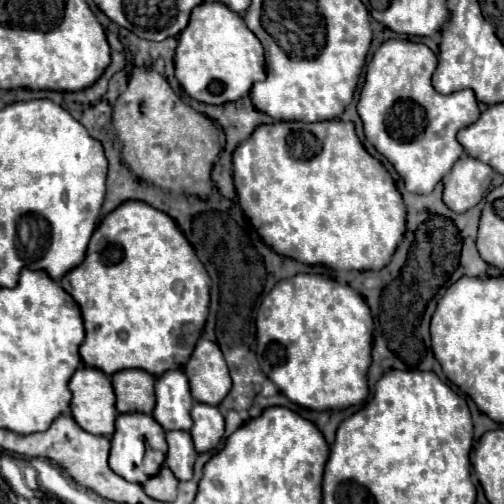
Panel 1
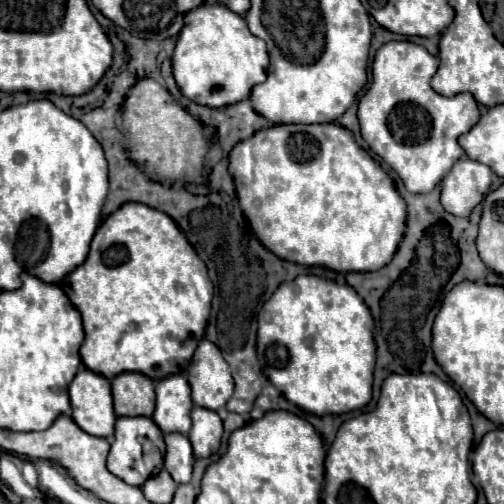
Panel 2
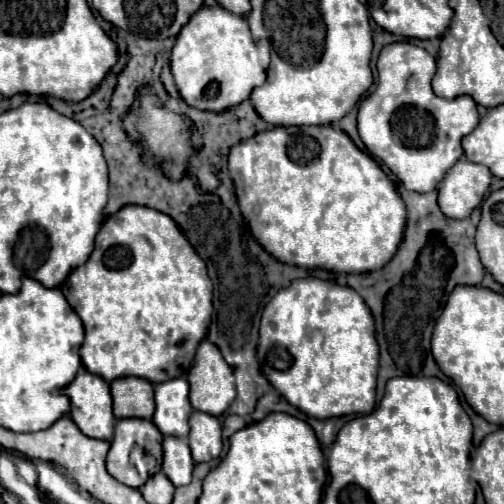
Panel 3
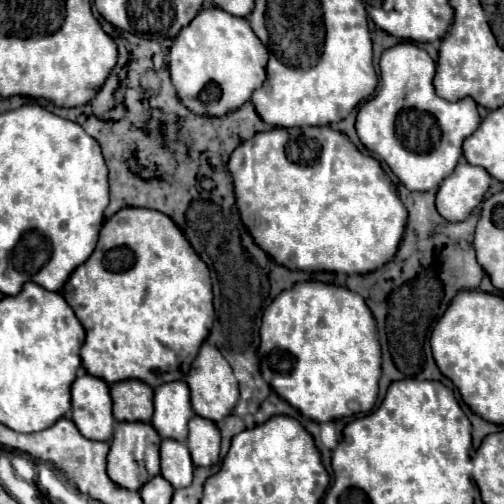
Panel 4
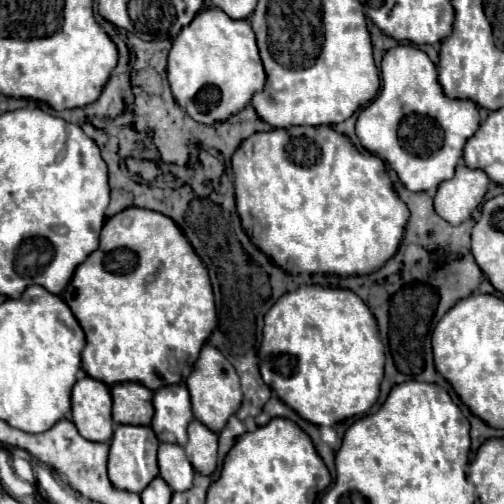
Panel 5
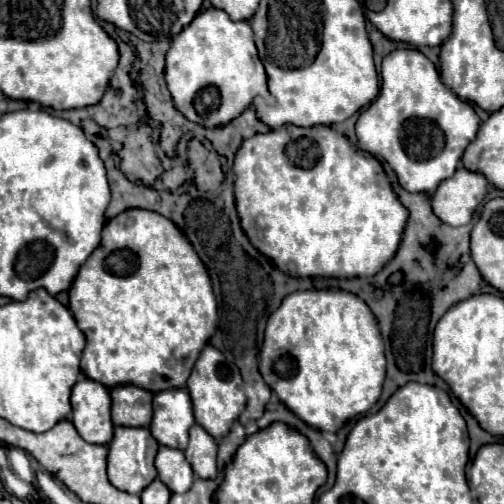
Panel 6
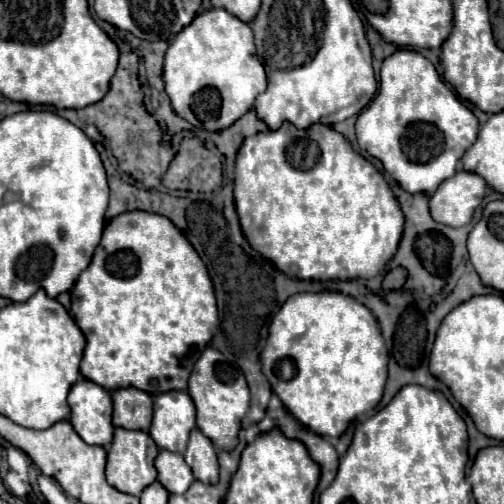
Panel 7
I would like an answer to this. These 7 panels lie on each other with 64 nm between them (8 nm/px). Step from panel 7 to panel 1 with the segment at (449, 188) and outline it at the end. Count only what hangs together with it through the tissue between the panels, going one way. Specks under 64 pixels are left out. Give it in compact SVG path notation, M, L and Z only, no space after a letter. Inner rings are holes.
M464 154L444 178L444 204L454 212L468 212L486 194L492 182L492 168Z

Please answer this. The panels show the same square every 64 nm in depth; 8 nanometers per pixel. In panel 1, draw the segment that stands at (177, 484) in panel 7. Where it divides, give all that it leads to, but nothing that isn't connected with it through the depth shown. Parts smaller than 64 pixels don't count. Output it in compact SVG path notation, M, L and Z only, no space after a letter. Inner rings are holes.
M174 430L166 432L166 442L168 442L168 452L166 452L166 464L172 470L172 474L178 480L190 480L192 478L192 466L196 460L196 450L192 444L192 438L184 430Z

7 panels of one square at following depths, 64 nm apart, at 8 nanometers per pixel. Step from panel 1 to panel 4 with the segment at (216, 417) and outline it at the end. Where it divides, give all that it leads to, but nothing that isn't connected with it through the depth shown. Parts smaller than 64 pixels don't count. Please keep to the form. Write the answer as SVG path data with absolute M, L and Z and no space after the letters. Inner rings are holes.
M194 416L188 424L188 430L188 450L192 452L194 466L214 466L220 452L220 432L216 424L206 418Z

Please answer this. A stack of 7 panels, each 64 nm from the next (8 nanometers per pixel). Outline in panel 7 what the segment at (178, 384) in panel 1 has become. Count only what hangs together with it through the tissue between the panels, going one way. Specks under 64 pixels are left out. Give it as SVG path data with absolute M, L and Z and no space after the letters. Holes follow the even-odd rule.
M188 392L158 394L153 402L153 419L150 436L160 450L184 452L194 422L194 404Z

